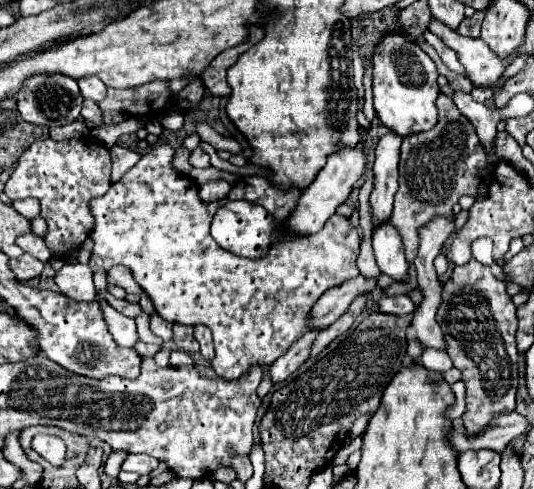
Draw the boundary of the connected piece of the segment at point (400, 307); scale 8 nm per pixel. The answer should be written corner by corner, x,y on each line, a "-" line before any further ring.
398,295
398,297
382,297
378,301
378,311
386,315
408,315
414,311
414,303
410,301
408,295

